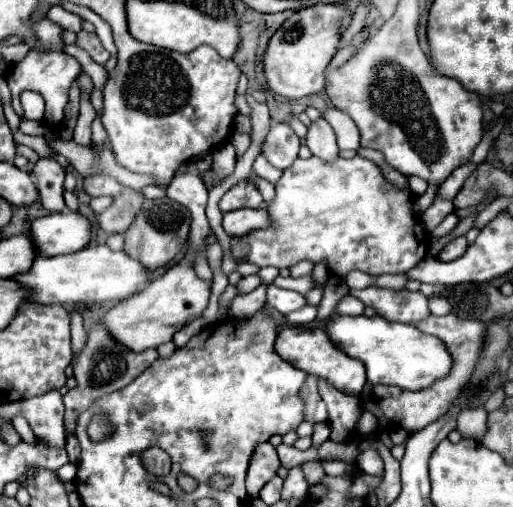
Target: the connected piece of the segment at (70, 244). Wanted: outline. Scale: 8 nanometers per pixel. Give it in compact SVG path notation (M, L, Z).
M52 213L32 221L30 239L40 257L80 251L90 241L90 221L82 213Z

